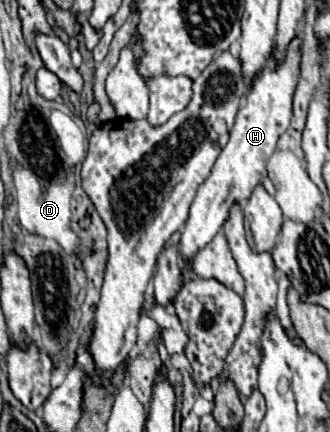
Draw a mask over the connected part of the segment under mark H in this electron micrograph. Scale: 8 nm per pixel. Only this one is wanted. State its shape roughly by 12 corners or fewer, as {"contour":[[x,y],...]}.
{"contour":[[300,40],[240,102],[180,238],[182,274],[262,182],[292,116]]}

